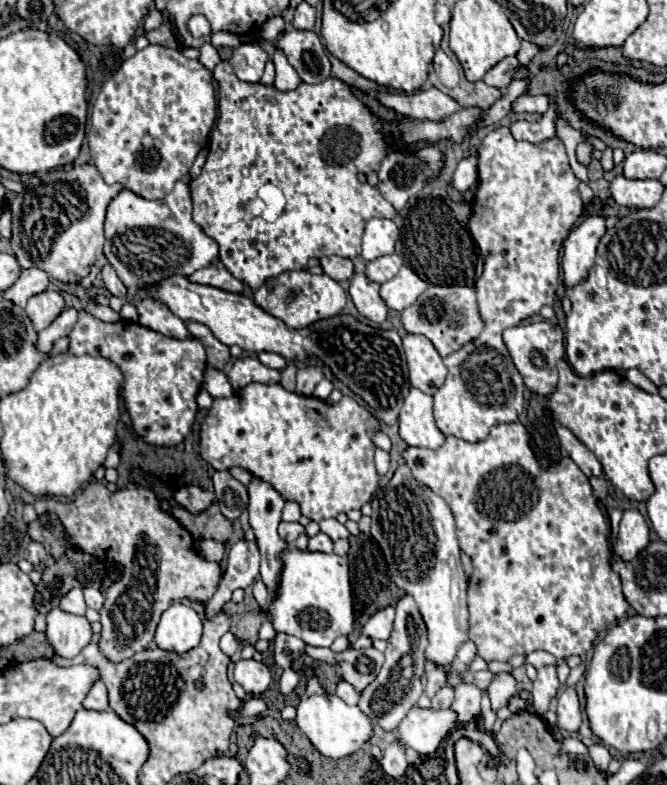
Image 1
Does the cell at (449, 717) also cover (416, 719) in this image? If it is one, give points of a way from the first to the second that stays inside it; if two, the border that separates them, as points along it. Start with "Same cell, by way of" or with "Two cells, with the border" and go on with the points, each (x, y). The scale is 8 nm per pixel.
Same cell, by way of (431, 725)

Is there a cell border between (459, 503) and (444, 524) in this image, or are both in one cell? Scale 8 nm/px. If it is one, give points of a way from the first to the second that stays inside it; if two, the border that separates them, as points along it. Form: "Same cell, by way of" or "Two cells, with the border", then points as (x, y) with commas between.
Two cells, with the border (405, 463), (410, 468), (412, 476), (418, 482), (421, 482), (424, 486), (430, 488), (432, 492), (441, 496), (450, 507), (457, 528), (461, 553)

